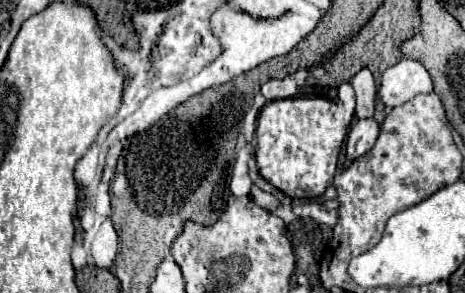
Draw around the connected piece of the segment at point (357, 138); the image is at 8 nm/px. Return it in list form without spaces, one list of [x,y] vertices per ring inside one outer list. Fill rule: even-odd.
[[[360,119],[356,125],[352,125],[346,141],[346,157],[348,161],[362,157],[372,149],[380,135],[380,125],[374,119]]]

